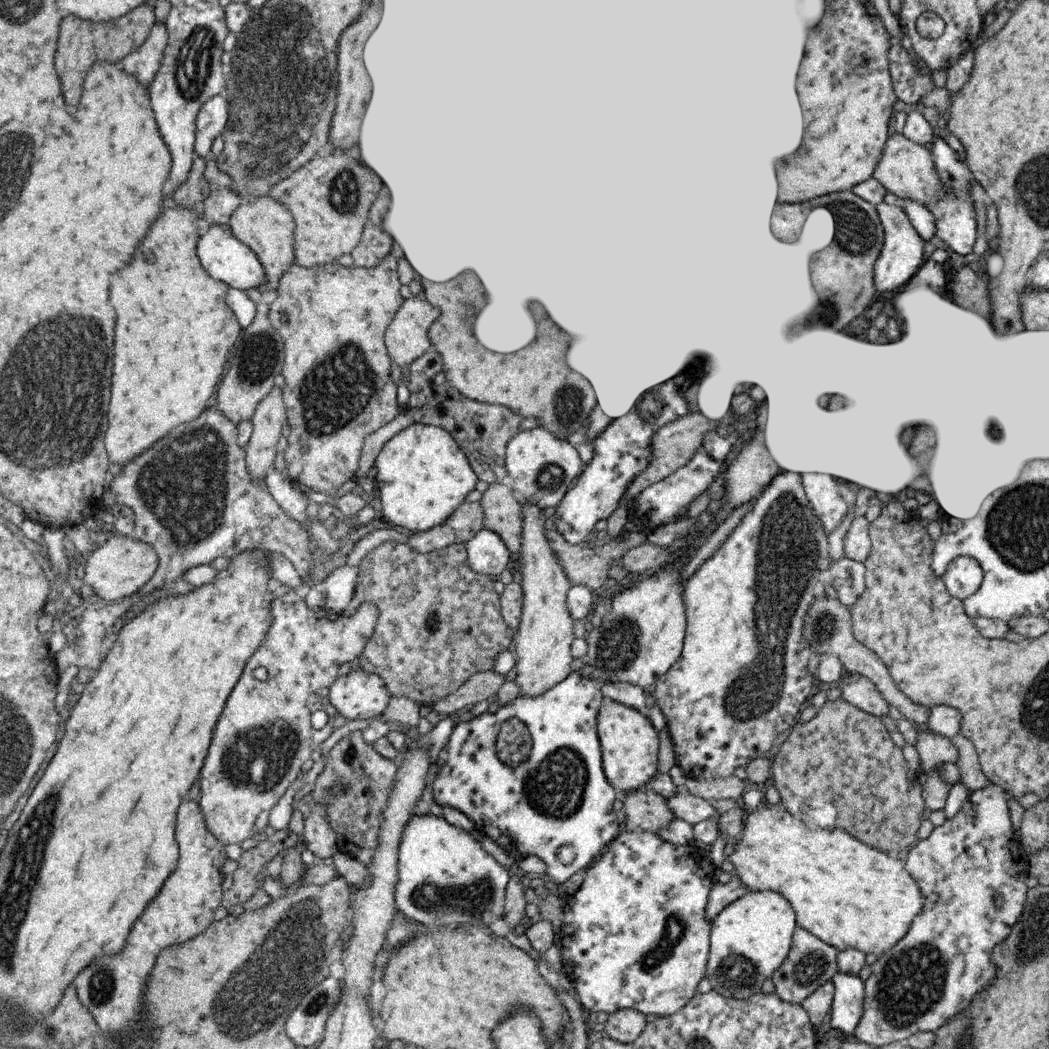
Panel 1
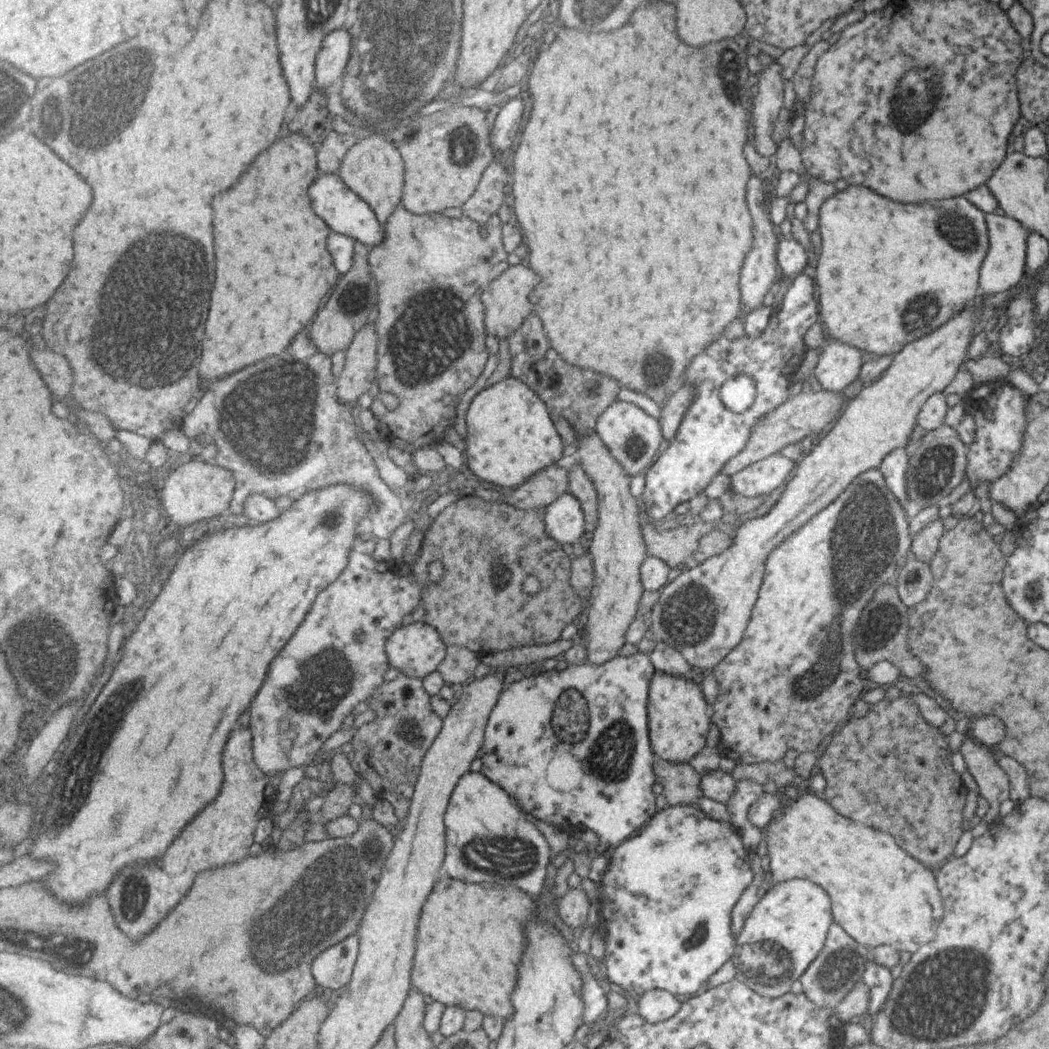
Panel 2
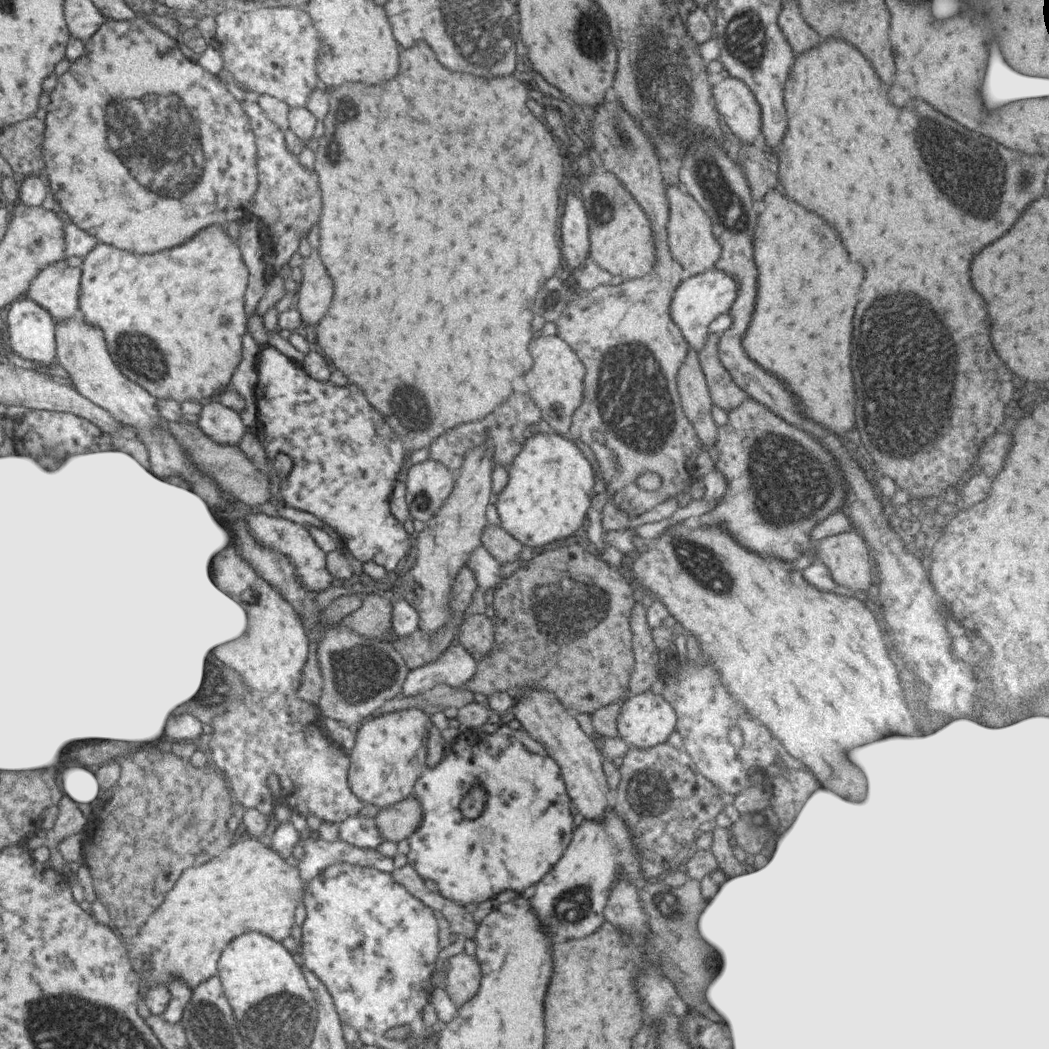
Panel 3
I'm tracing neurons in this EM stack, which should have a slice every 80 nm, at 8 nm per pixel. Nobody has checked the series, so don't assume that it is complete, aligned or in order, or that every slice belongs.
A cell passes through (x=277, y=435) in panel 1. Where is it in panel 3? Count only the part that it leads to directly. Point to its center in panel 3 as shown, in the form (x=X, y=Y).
(x=695, y=403)

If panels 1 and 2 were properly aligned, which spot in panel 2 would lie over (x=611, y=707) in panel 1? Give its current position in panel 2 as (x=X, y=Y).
(x=669, y=686)

